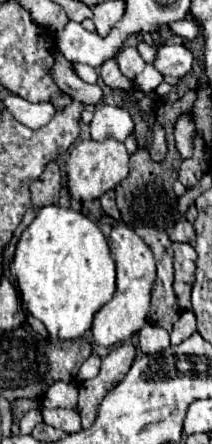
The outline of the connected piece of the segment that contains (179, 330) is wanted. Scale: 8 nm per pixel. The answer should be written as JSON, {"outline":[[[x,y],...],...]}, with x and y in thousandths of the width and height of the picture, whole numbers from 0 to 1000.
{"outline":[[[863,703],[844,721],[816,730],[807,743],[807,779],[844,779],[863,766],[882,766],[920,748],[920,707],[910,703]]]}

